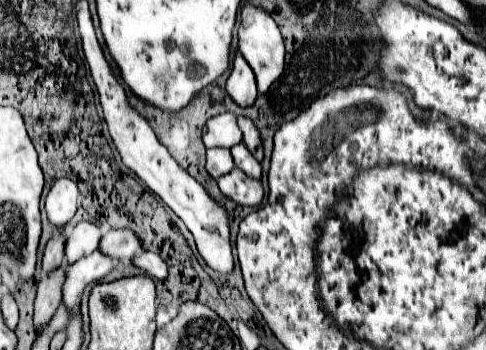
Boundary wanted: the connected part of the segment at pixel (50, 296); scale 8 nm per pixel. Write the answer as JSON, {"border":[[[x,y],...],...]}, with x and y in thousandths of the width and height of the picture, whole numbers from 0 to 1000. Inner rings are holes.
{"border":[[[128,760],[119,771],[86,789],[86,800],[78,811],[78,840],[74,840],[74,857],[70,857],[70,937],[74,937],[74,954],[115,897],[115,886],[128,863],[128,806],[132,806],[132,766]]]}

